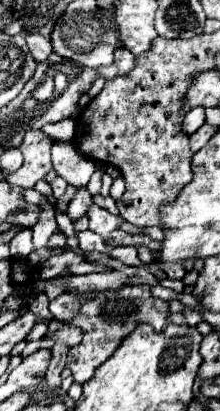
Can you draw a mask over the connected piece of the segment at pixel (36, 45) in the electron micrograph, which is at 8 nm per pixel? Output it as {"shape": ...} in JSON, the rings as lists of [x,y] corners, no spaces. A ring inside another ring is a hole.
{"shape":[[[29,33],[25,39],[27,39],[27,47],[37,63],[43,63],[53,53],[51,43],[45,37],[41,37],[39,33]]]}

